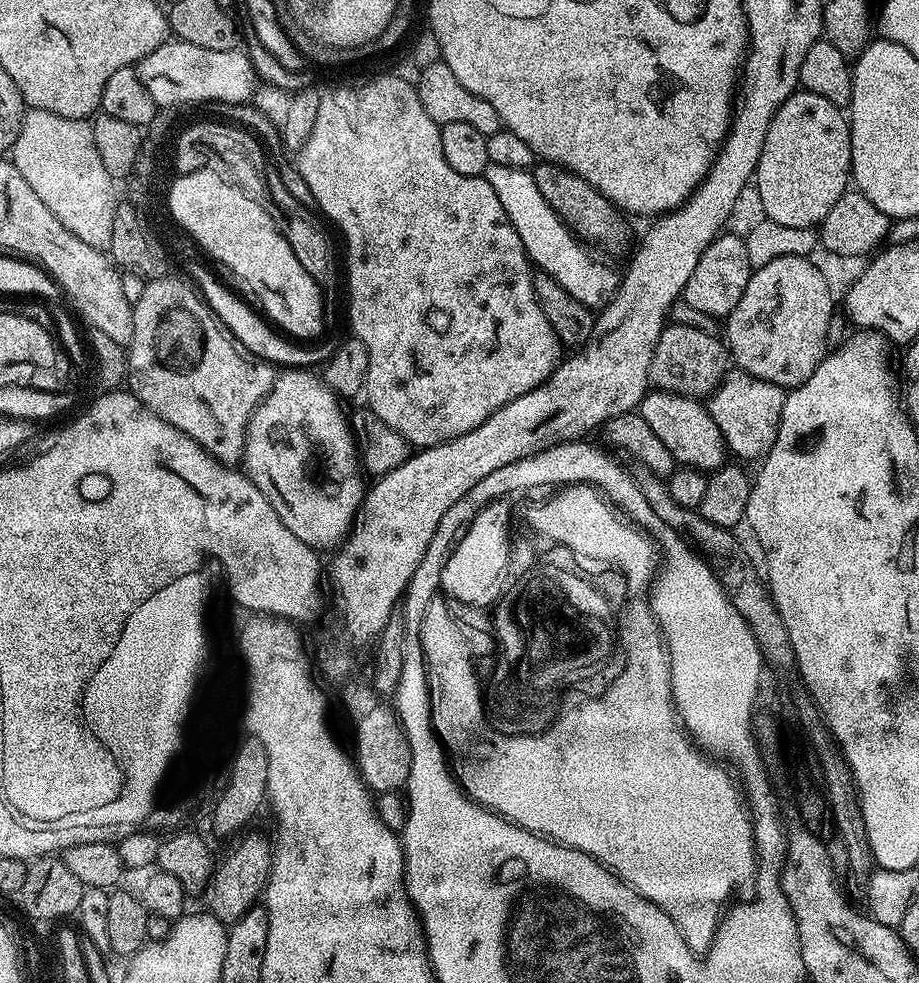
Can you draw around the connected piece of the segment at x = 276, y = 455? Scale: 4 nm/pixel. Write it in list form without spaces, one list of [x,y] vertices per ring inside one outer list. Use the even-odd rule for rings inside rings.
[[[284,370],[277,375],[275,382],[272,383],[271,390],[264,397],[259,407],[256,408],[256,413],[253,414],[252,421],[248,424],[248,435],[242,447],[244,447],[245,464],[243,467],[246,469],[248,479],[254,482],[254,486],[258,486],[258,490],[268,499],[270,506],[274,506],[274,510],[278,514],[278,518],[282,518],[286,530],[290,530],[290,534],[294,534],[294,538],[298,538],[302,543],[311,546],[313,549],[320,550],[323,544],[336,546],[347,537],[352,527],[352,522],[356,518],[356,513],[359,512],[360,506],[364,502],[366,484],[360,481],[362,466],[358,461],[358,445],[352,434],[349,417],[346,415],[346,412],[344,416],[343,410],[340,409],[341,401],[336,393],[331,392],[324,384],[323,379],[317,373],[315,376],[312,372],[315,371]]]

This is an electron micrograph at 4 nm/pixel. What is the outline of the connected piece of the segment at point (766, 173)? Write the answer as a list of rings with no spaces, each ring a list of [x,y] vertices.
[[[803,90],[793,92],[790,98],[786,98],[786,102],[782,102],[778,114],[774,114],[774,118],[770,122],[770,130],[766,130],[766,142],[762,142],[762,158],[758,158],[758,166],[756,167],[756,175],[754,177],[754,189],[756,188],[756,196],[760,199],[761,206],[764,207],[765,214],[763,215],[769,221],[781,223],[782,226],[815,229],[824,221],[826,214],[830,214],[830,206],[834,206],[834,202],[838,202],[838,198],[842,198],[842,194],[849,191],[851,174],[852,129],[849,117],[834,102],[826,102],[826,98],[818,98],[818,94]]]

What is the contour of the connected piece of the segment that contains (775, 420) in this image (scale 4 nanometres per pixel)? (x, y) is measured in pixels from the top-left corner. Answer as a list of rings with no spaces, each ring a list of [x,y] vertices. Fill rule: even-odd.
[[[732,370],[720,381],[715,392],[707,397],[706,407],[708,413],[714,418],[714,426],[722,430],[722,438],[727,451],[744,460],[756,460],[768,455],[768,451],[774,446],[774,438],[778,438],[778,426],[782,418],[782,406],[784,405],[785,389],[779,388],[774,382],[766,382],[762,378],[754,378],[754,374]]]

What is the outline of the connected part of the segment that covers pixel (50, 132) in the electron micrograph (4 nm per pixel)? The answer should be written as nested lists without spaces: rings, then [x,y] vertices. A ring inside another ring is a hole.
[[[33,108],[25,111],[24,121],[20,127],[18,138],[10,149],[10,159],[16,165],[18,174],[30,182],[30,190],[46,202],[46,206],[82,242],[90,246],[107,250],[110,246],[110,233],[114,231],[114,210],[118,203],[114,178],[106,174],[106,166],[102,166],[102,158],[98,154],[98,146],[94,146],[92,125],[88,120],[62,118],[62,114],[50,114],[46,110]]]

